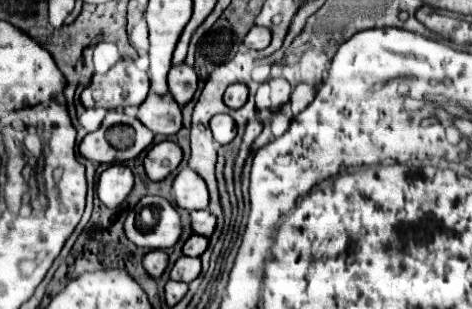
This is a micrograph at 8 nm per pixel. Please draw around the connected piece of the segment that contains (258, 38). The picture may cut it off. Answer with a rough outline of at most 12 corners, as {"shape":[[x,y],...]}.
{"shape":[[254,25],[244,39],[250,49],[264,49],[272,41],[268,27]]}

